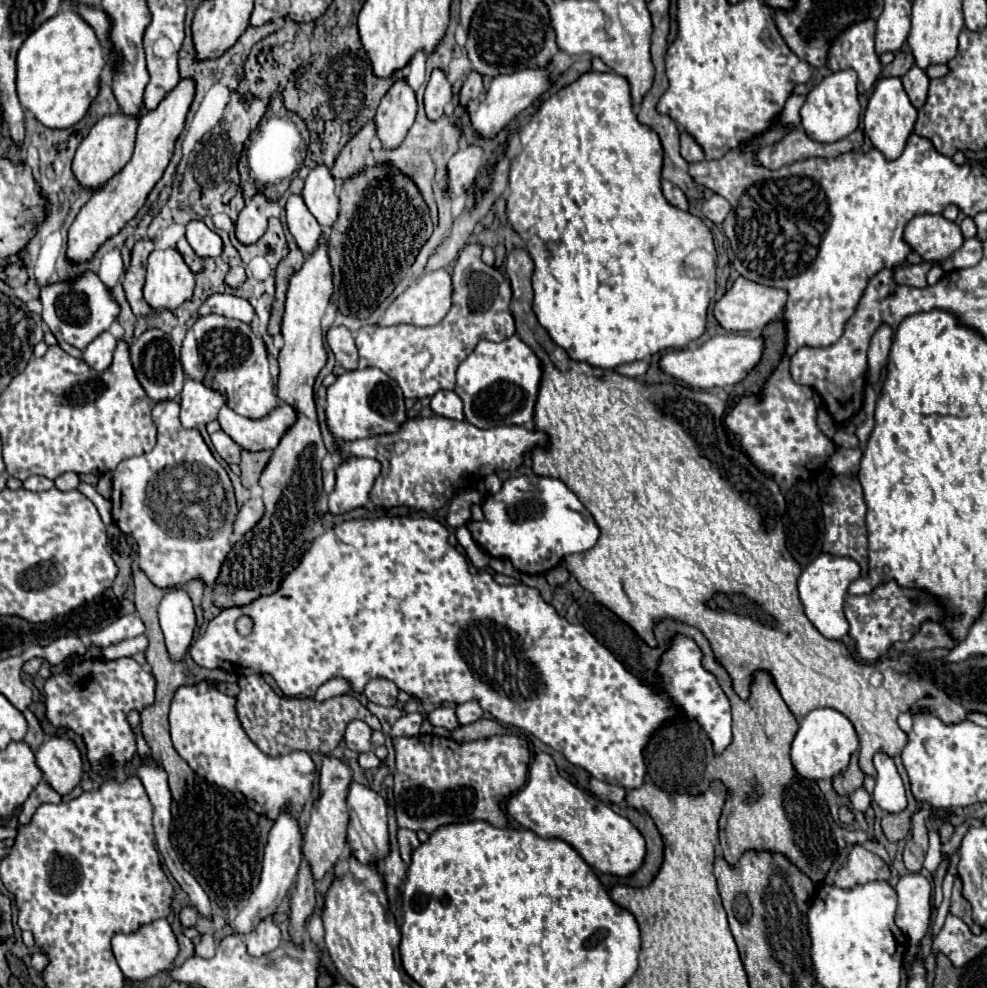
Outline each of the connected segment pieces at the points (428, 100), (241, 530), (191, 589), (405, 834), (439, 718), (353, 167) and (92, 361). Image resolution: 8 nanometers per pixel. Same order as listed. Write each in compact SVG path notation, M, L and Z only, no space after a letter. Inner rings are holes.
M432 70L430 82L424 92L424 106L430 120L438 120L444 114L446 104L452 100L452 84L442 70Z
M250 498L244 502L244 506L238 510L236 520L234 520L234 531L230 538L231 542L235 544L242 540L242 536L256 526L256 522L262 518L264 514L264 504L262 498Z
M190 580L188 584L184 584L184 590L194 600L194 608L198 612L198 616L202 616L202 610L200 610L200 602L202 602L202 596L204 596L204 584L202 584L202 580Z
M400 830L398 832L398 844L400 844L400 854L402 854L402 860L406 864L410 864L410 856L412 856L412 850L420 846L418 838L416 838L416 832L414 830Z
M440 706L440 708L434 708L432 712L428 712L428 720L432 726L442 726L442 728L448 728L448 730L454 730L458 726L458 720L456 720L456 714L450 706Z
M370 120L368 124L364 124L364 128L360 128L360 132L356 132L356 136L352 136L352 140L336 156L336 162L332 166L332 174L336 178L344 180L366 166L366 156L370 156L370 140L374 134L376 126L374 120Z
M102 332L96 340L92 340L88 344L88 348L84 350L84 362L102 372L112 364L112 356L114 356L114 348L116 348L118 340L110 334L110 332Z

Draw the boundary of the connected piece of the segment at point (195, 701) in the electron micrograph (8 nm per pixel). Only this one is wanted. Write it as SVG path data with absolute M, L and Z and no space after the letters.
M212 682L178 688L170 708L170 734L174 748L196 774L230 790L238 800L244 800L254 812L270 820L276 820L286 802L292 806L294 814L300 814L310 798L314 762L308 752L296 750L282 756L264 754L242 728L236 698L218 692Z

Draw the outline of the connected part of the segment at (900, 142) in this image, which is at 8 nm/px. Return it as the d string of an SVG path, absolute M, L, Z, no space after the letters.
M888 76L888 78L880 78L868 98L868 106L864 112L864 132L866 136L872 140L872 144L888 158L894 160L902 154L906 140L910 136L910 132L914 130L914 122L916 122L916 108L912 106L912 102L908 100L908 94L904 92L902 80L896 76Z

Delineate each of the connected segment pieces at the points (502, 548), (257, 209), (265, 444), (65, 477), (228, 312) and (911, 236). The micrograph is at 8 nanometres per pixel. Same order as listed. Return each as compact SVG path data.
M512 476L502 482L500 492L482 502L484 520L468 522L474 542L490 556L506 558L522 574L546 574L560 560L574 552L590 550L600 530L592 514L580 506L578 496L556 478L546 476Z
M258 192L254 198L250 198L246 202L246 206L242 208L242 212L238 214L236 220L236 236L242 244L252 244L256 242L268 226L268 218L266 218L266 196L262 192Z
M224 406L218 414L218 422L222 430L232 436L242 448L258 452L258 450L274 450L284 432L296 422L296 410L292 406L278 406L262 420L250 420Z
M66 472L66 474L62 474L58 480L56 480L56 488L58 490L74 490L76 486L78 486L78 474L74 474L74 472Z
M212 294L202 306L200 306L200 316L206 314L220 314L224 318L236 318L242 322L252 322L256 312L252 304L244 298L230 296L230 294Z
M942 214L914 216L904 228L904 242L924 260L944 260L956 252L964 236L960 228Z

